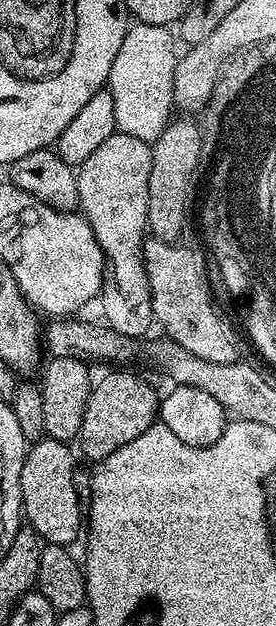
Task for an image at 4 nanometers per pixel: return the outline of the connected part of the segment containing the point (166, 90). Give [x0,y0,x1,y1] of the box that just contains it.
[107,24,178,145]

